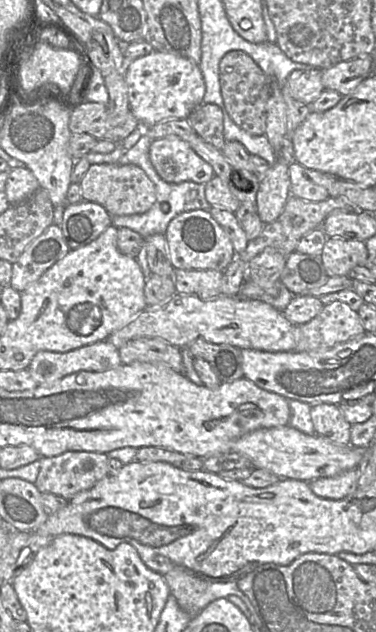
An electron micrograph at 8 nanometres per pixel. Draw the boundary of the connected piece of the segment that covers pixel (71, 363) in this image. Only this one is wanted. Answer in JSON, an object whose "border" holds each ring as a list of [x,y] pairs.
{"border":[[[101,341],[65,353],[39,351],[27,370],[37,386],[50,386],[72,373],[104,372],[120,365],[119,348]]]}

